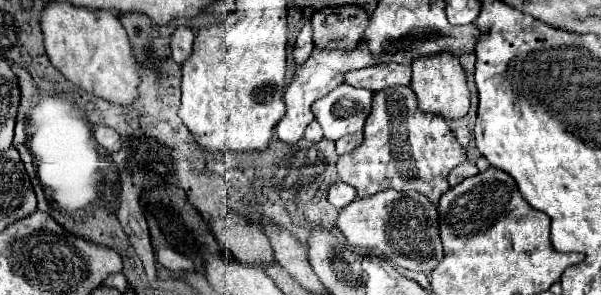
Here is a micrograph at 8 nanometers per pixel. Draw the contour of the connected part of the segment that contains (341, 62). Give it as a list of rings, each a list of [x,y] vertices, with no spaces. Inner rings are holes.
[[[357,44],[355,50],[319,50],[315,48],[311,52],[311,56],[297,66],[291,84],[285,90],[285,116],[281,118],[281,122],[275,126],[275,134],[279,140],[295,144],[297,140],[303,138],[303,130],[305,126],[313,120],[313,112],[311,112],[311,104],[323,96],[327,96],[331,90],[335,90],[337,86],[341,86],[345,82],[345,74],[351,70],[359,70],[359,68],[367,68],[373,66],[377,60],[375,56],[369,52],[369,48],[365,44]]]

